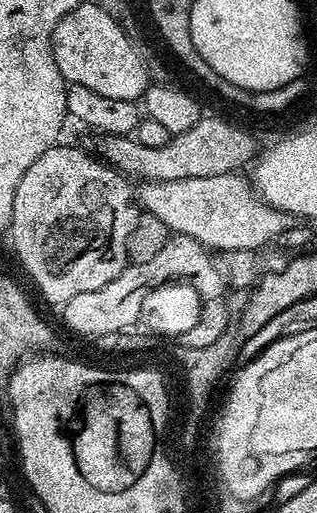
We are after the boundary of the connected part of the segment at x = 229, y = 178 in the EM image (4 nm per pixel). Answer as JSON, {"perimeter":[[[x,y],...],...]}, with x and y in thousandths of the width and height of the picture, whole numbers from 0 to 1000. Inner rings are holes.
{"perimeter":[[[754,335],[650,341],[637,349],[470,353],[435,368],[435,392],[464,413],[511,427],[546,456],[596,462],[659,487],[830,487],[927,437],[918,415],[868,407],[811,376],[798,355]]]}

